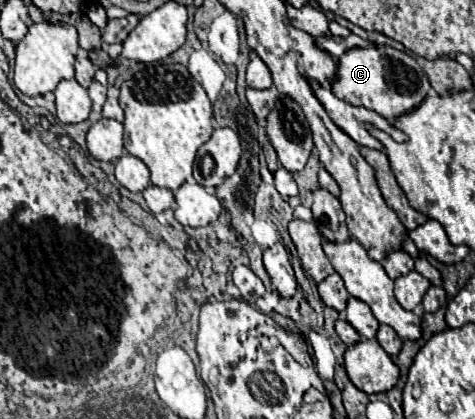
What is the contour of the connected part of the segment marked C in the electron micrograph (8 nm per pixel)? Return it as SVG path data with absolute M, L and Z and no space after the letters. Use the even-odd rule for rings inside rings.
M389 46L373 48L353 48L339 60L337 80L331 84L331 90L337 98L353 104L365 106L389 122L413 112L429 94L431 84L423 68L405 52L399 52Z

